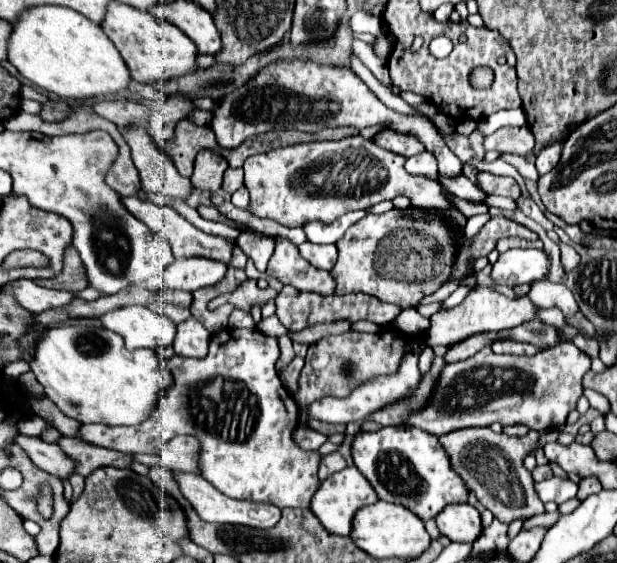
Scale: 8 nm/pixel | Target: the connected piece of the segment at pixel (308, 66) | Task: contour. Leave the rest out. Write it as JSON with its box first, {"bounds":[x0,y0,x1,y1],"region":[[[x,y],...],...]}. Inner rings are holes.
{"bounds":[210,60,462,178],"region":[[[286,60],[266,66],[260,74],[248,80],[236,92],[224,96],[214,110],[214,124],[210,122],[216,142],[222,148],[240,146],[246,138],[258,136],[270,130],[300,130],[300,132],[318,132],[324,126],[354,126],[364,128],[384,122],[388,128],[398,132],[410,132],[418,136],[426,150],[438,158],[438,168],[444,178],[458,178],[462,174],[462,162],[452,154],[436,126],[422,116],[400,116],[388,110],[376,94],[348,68],[318,66],[308,60]]]}

